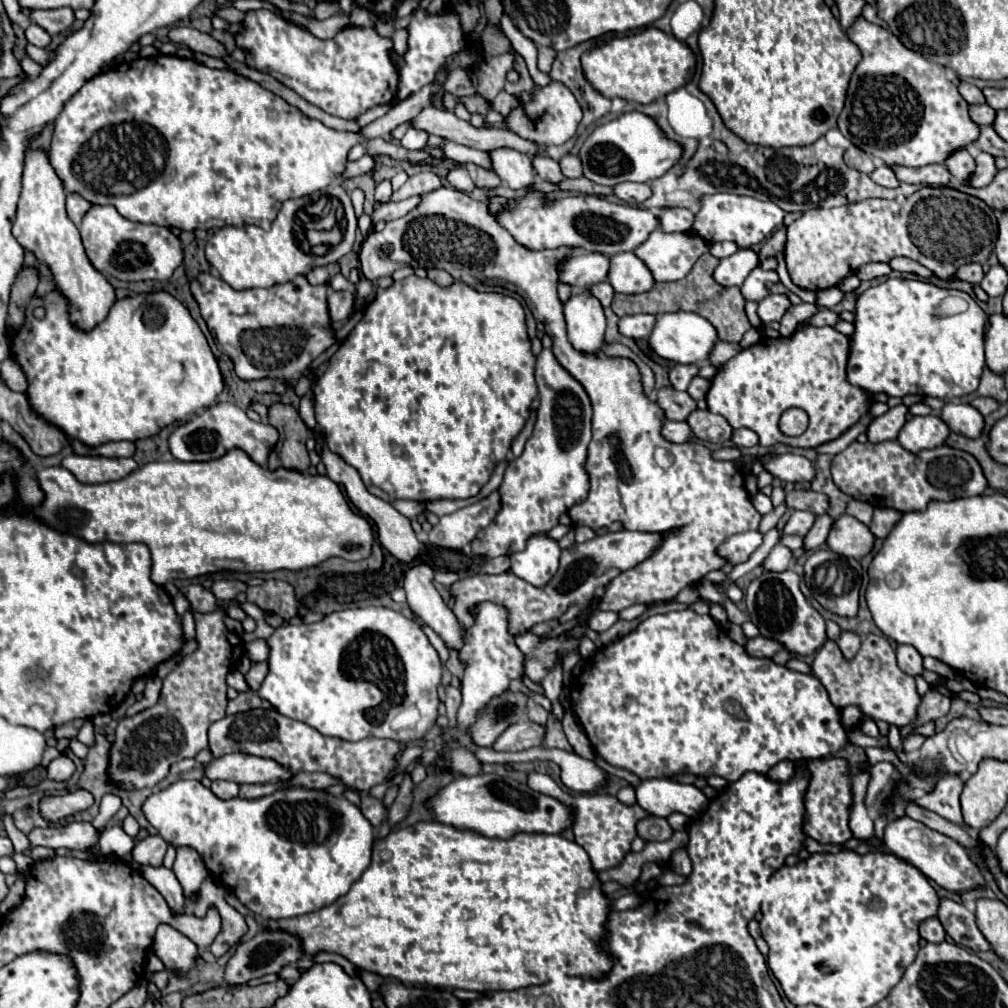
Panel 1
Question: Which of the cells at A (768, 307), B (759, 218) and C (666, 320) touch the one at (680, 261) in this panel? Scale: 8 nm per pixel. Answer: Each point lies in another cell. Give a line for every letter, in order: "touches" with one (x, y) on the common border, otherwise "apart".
A: apart
B: touches (700, 237)
C: apart

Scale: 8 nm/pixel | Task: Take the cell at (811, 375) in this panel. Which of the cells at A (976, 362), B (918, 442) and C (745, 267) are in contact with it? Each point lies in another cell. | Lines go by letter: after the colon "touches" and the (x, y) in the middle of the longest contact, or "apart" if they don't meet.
A: touches (845, 371)
B: apart
C: apart

